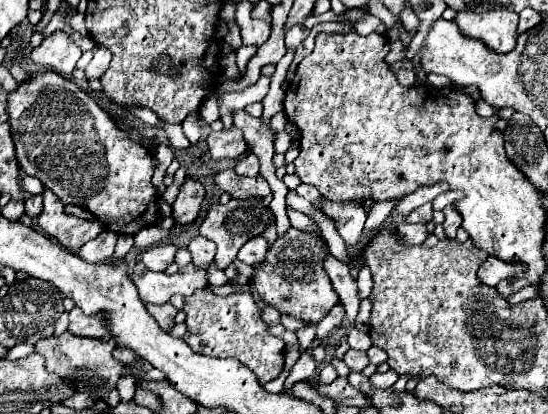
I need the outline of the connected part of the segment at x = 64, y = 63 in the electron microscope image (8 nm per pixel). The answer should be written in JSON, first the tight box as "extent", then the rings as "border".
{"extent":[31,31,81,75],"border":[[[55,31],[31,51],[31,59],[37,65],[41,65],[43,69],[53,69],[61,75],[71,75],[79,57],[81,47],[73,39],[69,39],[65,31]]]}

